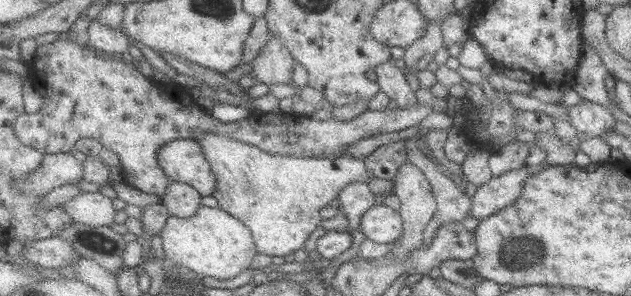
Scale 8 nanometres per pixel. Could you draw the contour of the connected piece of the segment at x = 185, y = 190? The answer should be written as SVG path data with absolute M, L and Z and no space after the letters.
M173 181L161 200L163 206L169 207L171 215L191 218L200 210L202 197L203 195L191 184Z

